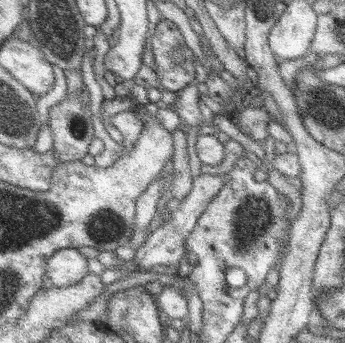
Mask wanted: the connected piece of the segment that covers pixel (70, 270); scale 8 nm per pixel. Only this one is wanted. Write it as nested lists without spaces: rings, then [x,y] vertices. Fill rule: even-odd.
[[[78,249],[57,250],[46,265],[46,275],[51,279],[51,287],[66,288],[75,285],[88,273],[87,258]]]

